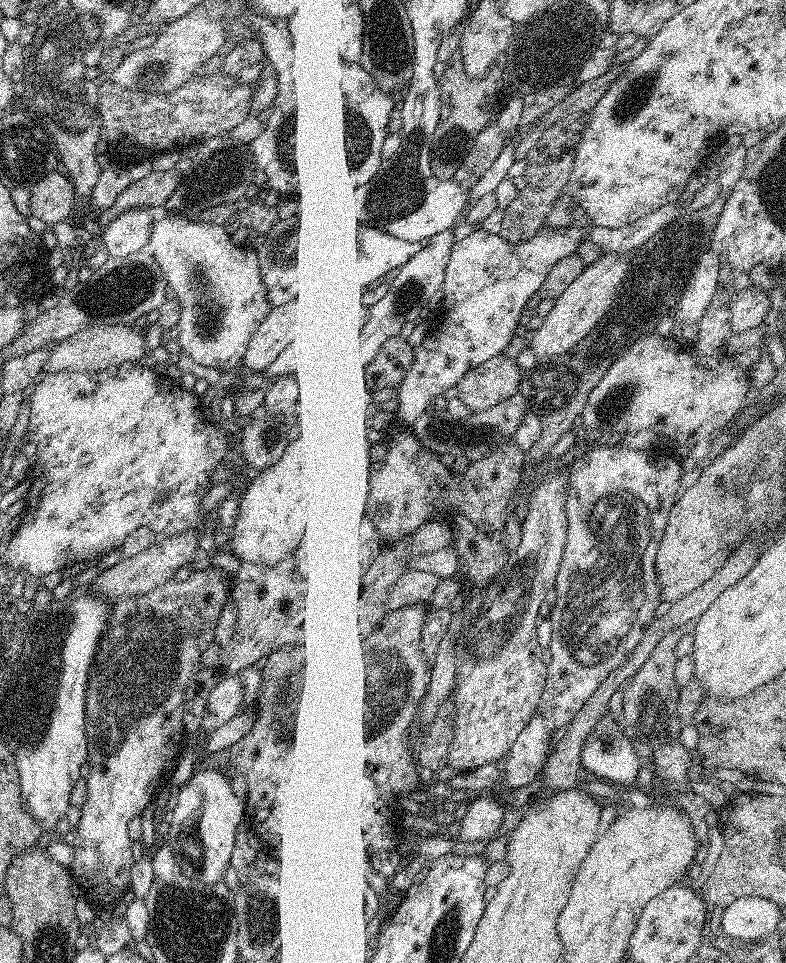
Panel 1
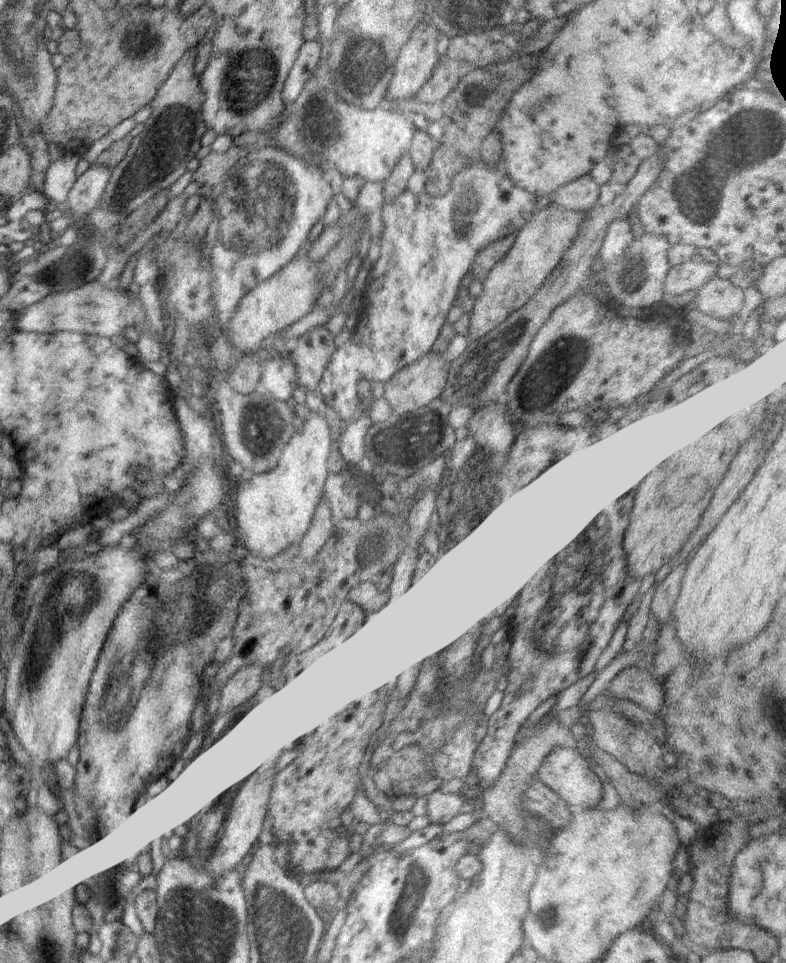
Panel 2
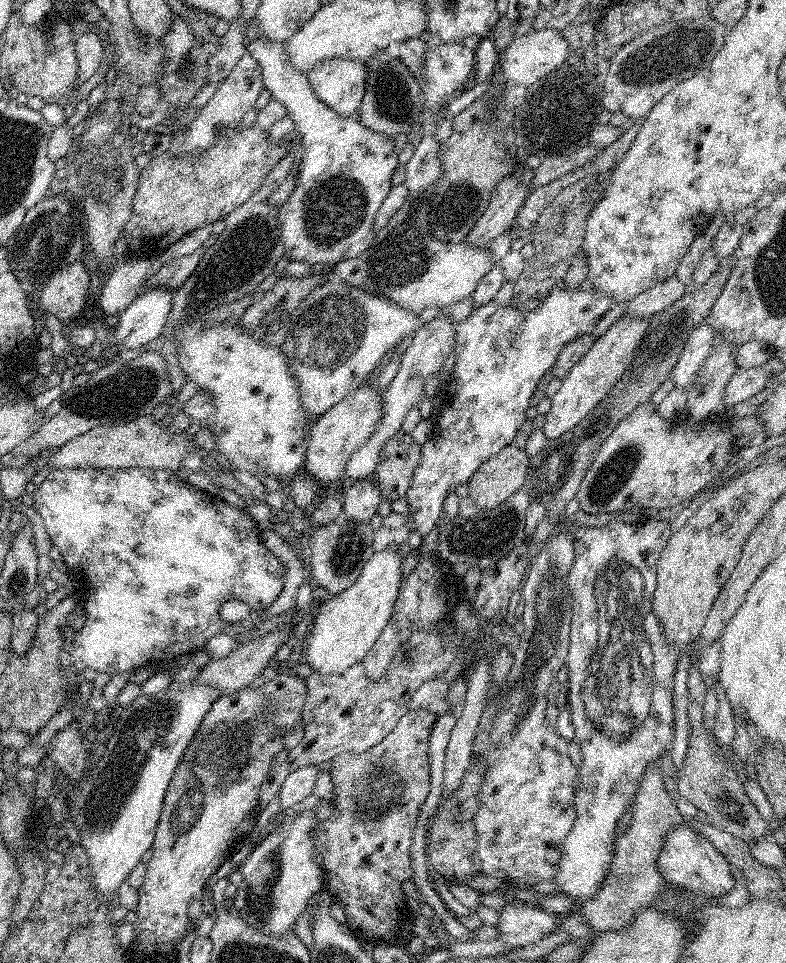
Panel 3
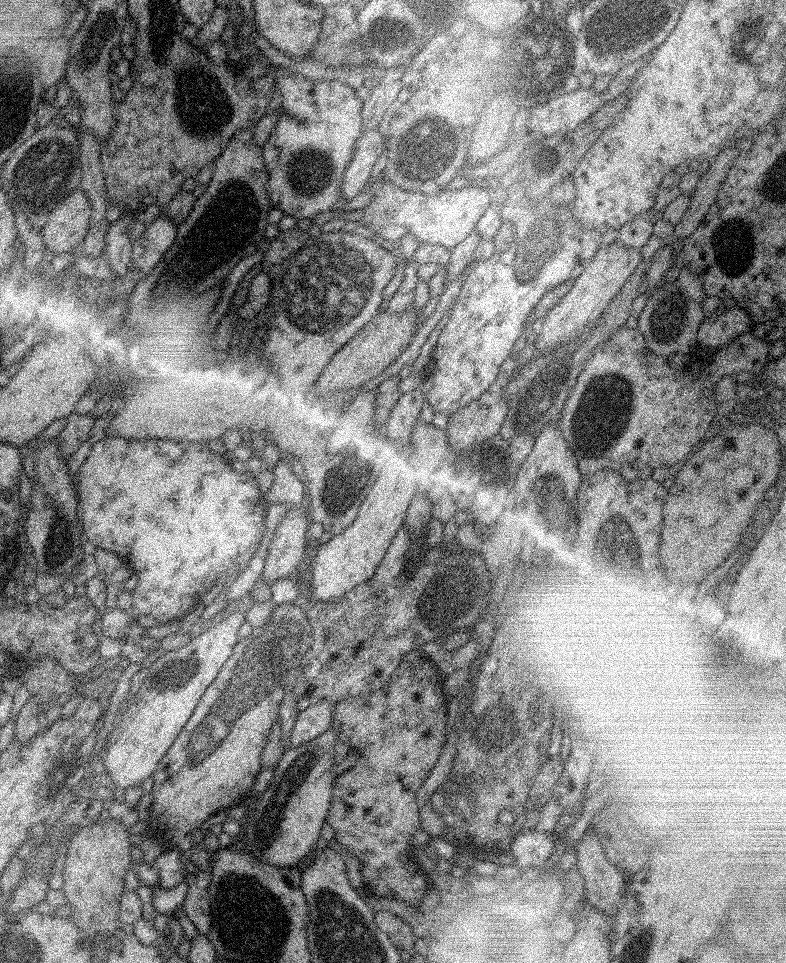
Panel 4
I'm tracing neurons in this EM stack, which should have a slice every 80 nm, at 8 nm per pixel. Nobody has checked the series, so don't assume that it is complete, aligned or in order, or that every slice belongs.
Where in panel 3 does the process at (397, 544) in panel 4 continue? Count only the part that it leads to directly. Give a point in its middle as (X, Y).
(378, 659)

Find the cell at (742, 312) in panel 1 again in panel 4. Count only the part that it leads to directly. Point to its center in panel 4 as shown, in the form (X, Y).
(718, 330)

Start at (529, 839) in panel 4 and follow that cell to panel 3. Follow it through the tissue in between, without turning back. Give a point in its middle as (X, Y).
(525, 923)

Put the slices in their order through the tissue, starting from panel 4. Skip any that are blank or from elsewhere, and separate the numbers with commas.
4, 2, 3, 1

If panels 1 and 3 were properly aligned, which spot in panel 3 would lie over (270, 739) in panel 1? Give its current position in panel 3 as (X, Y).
(338, 824)

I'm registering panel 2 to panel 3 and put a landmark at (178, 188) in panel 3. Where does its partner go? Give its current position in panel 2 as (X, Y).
(96, 86)

